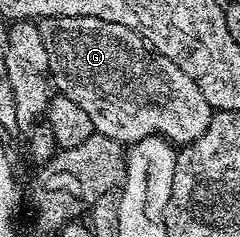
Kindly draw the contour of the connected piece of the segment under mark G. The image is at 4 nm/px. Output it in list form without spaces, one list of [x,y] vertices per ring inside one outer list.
[[[45,17],[38,26],[45,47],[49,47],[49,73],[54,88],[73,99],[73,103],[81,103],[97,133],[124,143],[158,135],[176,147],[191,145],[205,135],[213,110],[205,95],[201,95],[201,87],[177,63],[166,61],[155,52],[137,31],[96,17]]]

